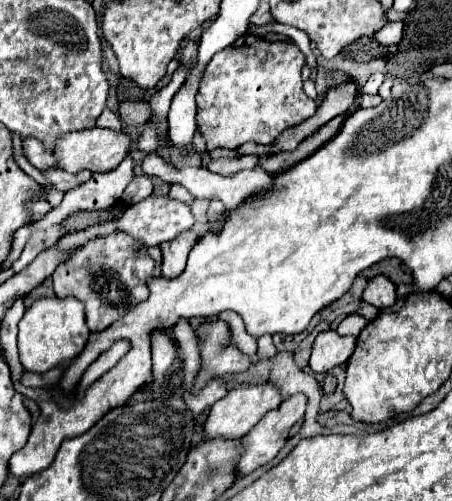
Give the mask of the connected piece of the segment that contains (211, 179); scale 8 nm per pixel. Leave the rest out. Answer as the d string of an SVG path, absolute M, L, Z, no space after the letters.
M149 154L145 160L143 160L143 172L147 176L159 176L163 182L169 182L169 184L183 184L195 198L205 198L205 200L221 200L225 210L235 210L239 204L243 204L249 196L253 194L265 194L269 192L273 186L275 186L275 180L273 176L269 176L267 172L263 172L261 168L255 168L255 170L249 170L249 172L237 172L235 176L219 176L219 174L213 174L209 172L207 168L193 168L193 166L185 166L181 170L177 170L175 166L169 166L159 154Z

